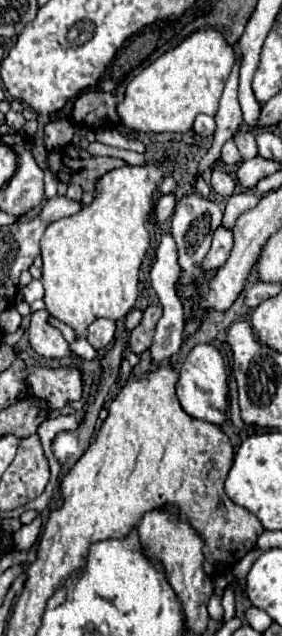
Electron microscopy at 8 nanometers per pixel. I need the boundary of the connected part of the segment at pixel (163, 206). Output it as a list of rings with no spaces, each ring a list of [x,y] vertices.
[[[171,193],[171,195],[163,195],[163,197],[159,199],[159,203],[157,203],[157,207],[155,207],[157,223],[169,221],[169,217],[171,217],[171,213],[173,213],[173,209],[175,209],[175,203],[177,203],[175,193]]]

